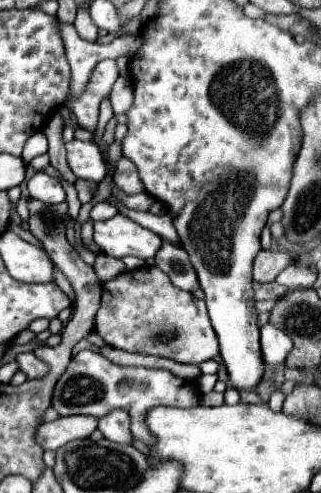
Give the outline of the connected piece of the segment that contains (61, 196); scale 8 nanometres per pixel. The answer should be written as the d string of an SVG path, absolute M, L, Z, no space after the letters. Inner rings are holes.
M35 173L27 185L29 185L29 195L33 199L39 199L49 205L65 201L65 191L61 183L55 177L49 177L47 173Z

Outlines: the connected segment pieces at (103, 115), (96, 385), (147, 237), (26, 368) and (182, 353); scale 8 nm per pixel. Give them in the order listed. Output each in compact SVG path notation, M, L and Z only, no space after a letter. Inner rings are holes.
M103 99L103 103L101 103L101 113L99 113L99 125L97 125L97 133L95 133L95 143L99 145L99 139L101 139L101 135L103 135L103 131L105 131L105 125L107 125L107 121L113 117L113 109L111 109L111 103L109 103L109 99Z
M79 351L77 355L71 357L69 367L59 377L53 389L51 407L59 415L91 415L91 417L101 417L103 413L117 409L117 407L127 409L131 415L131 423L133 423L133 435L145 445L151 445L153 437L143 425L145 411L155 405L195 407L199 401L199 395L201 393L197 391L197 385L193 389L191 381L179 379L169 371L115 365L97 351Z
M115 215L107 221L95 223L95 243L105 255L115 259L125 255L153 259L161 245L161 237L129 217Z
M19 353L15 357L19 369L29 377L29 379L35 379L35 377L43 377L43 373L47 373L47 365L43 365L33 353Z
M157 266L125 271L101 283L101 287L101 307L93 329L107 345L189 365L199 365L219 355L217 335L211 327L205 301L176 288Z

